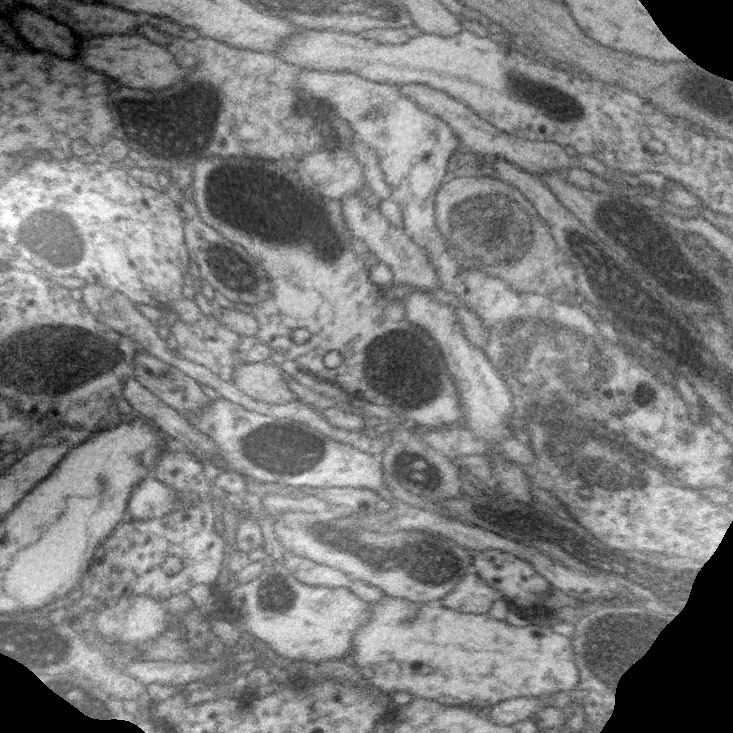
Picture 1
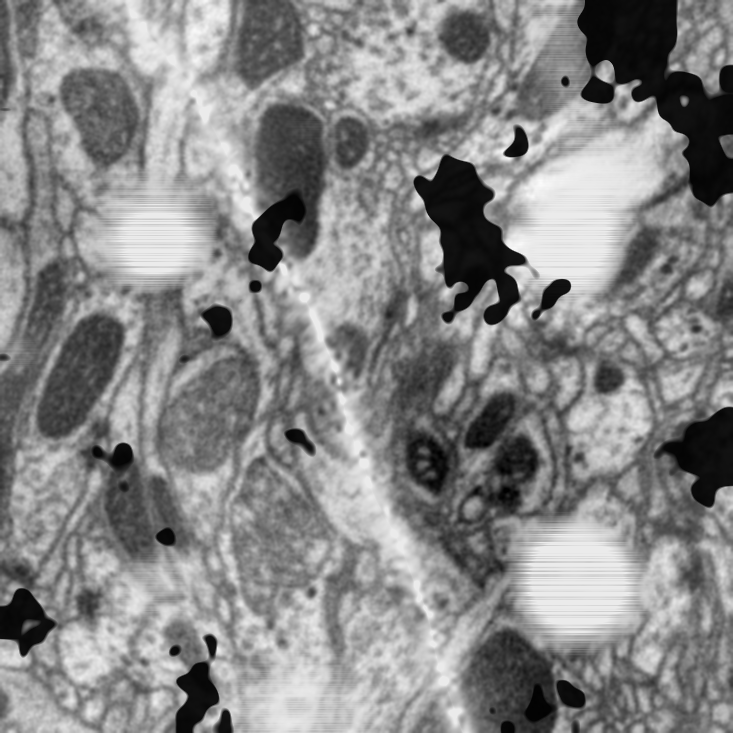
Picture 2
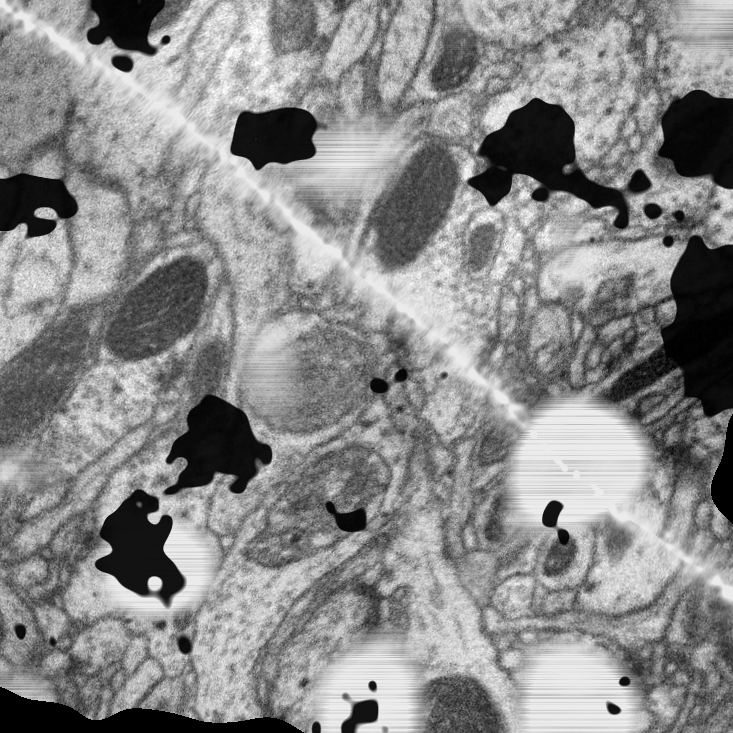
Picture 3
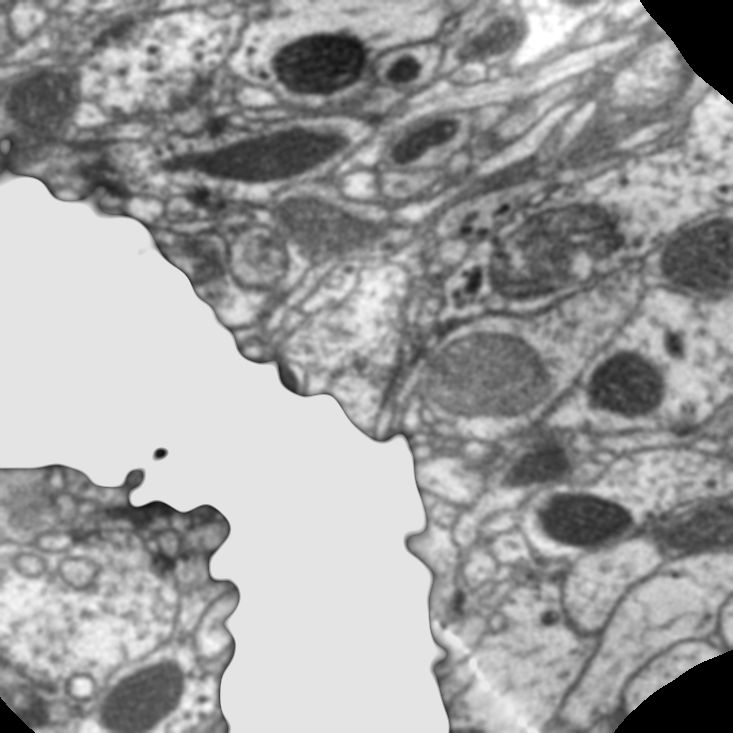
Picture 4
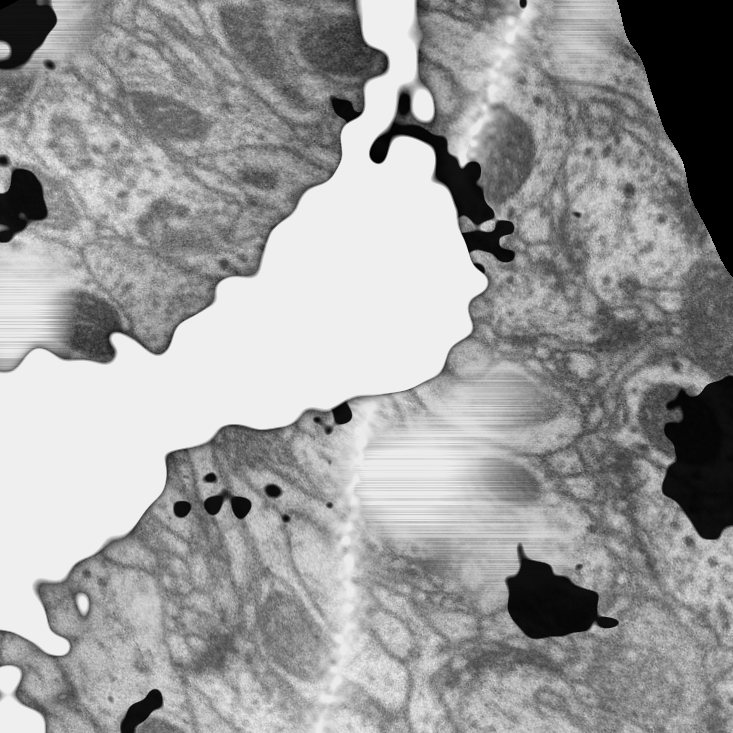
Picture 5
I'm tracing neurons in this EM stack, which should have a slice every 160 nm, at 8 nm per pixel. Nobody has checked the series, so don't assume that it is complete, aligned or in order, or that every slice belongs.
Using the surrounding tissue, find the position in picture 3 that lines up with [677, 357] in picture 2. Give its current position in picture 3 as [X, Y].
[700, 445]

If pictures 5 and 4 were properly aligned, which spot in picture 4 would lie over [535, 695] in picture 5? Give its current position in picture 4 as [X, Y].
[100, 573]

